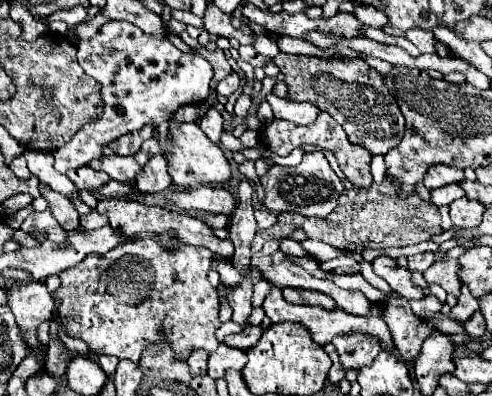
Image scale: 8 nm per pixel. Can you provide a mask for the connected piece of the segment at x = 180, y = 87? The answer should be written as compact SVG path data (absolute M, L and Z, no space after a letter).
M107 21L99 33L87 41L79 41L77 45L79 53L79 65L85 69L85 73L89 77L95 77L101 85L103 85L103 113L89 121L89 125L83 125L69 143L65 143L63 147L59 147L57 151L53 151L55 157L55 169L59 173L67 173L69 169L79 169L83 165L89 165L95 157L103 155L103 147L107 147L109 143L113 143L115 139L119 139L125 133L131 131L139 131L143 125L159 125L163 121L169 121L175 111L183 105L197 105L203 103L209 95L209 83L213 79L213 67L207 59L203 59L201 55L191 55L191 53L183 53L179 51L171 41L161 41L153 35L143 33L139 27L127 23L127 21Z

